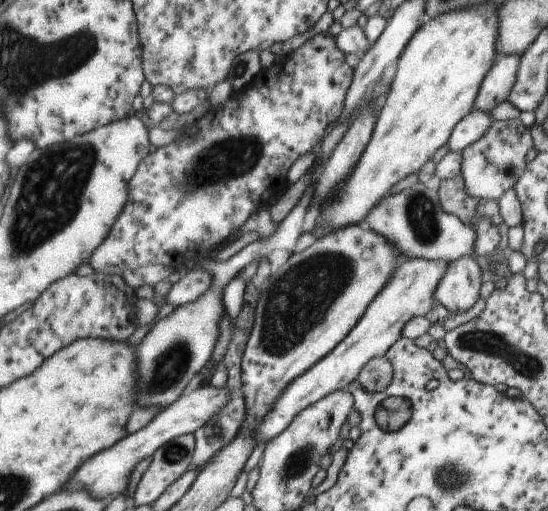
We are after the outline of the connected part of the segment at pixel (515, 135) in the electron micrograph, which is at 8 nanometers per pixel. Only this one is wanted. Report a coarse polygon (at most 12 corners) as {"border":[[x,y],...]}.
{"border":[[520,118],[495,121],[462,151],[465,191],[500,200],[532,147]]}

